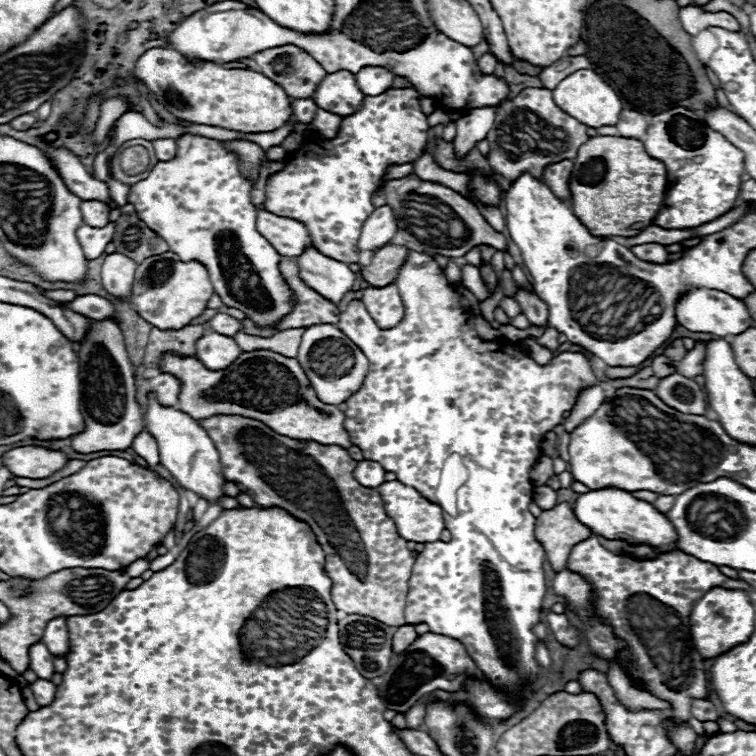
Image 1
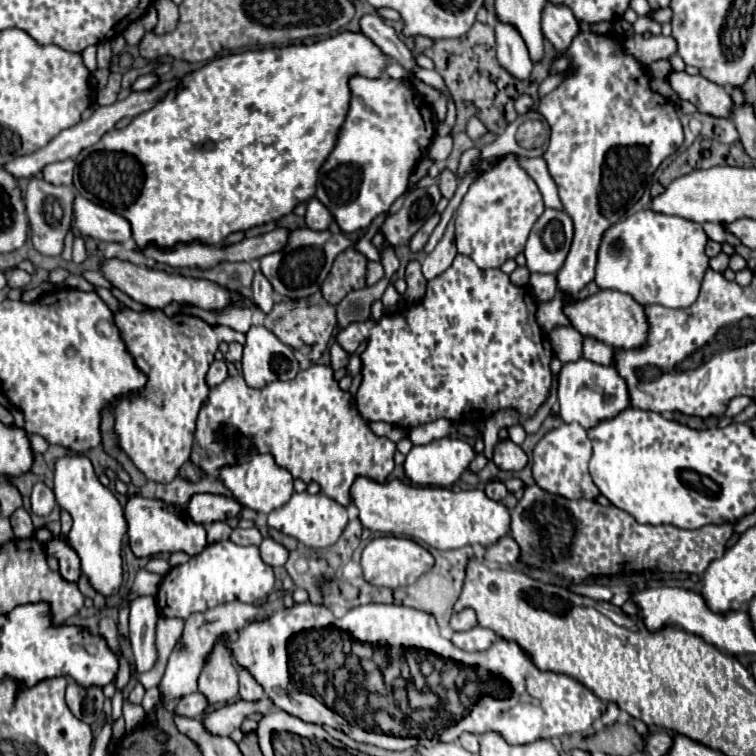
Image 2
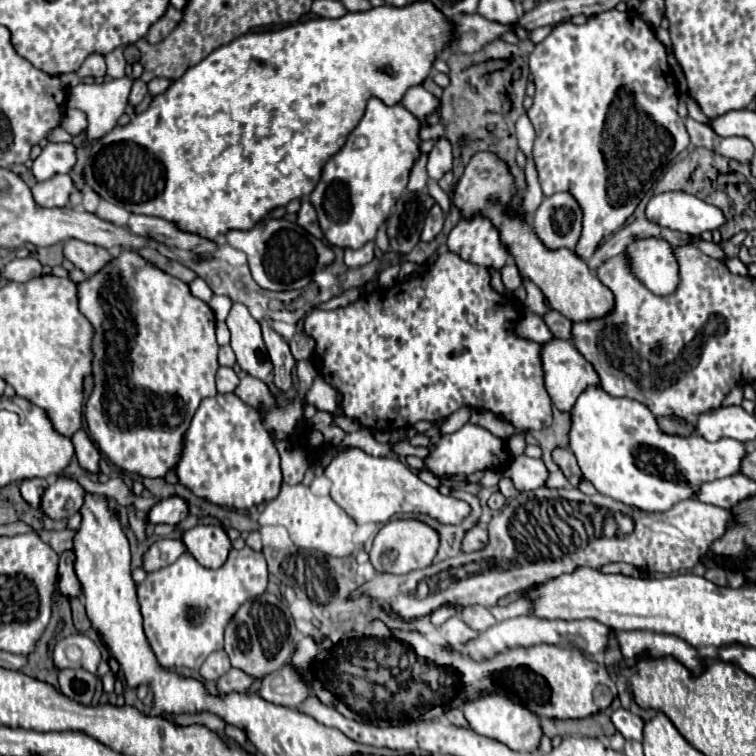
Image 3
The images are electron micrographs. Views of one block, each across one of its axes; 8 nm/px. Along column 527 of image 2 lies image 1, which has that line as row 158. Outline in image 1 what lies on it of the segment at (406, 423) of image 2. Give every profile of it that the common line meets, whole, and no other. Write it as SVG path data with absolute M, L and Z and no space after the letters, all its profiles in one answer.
M398 88L398 90L386 90L380 96L364 96L360 108L354 114L342 118L340 130L334 138L326 140L310 134L308 138L304 138L302 146L292 154L294 160L288 160L288 164L282 170L274 172L266 180L264 210L276 216L296 218L298 222L304 222L308 226L308 232L312 234L314 246L324 256L334 258L338 262L358 264L360 252L356 250L356 244L364 220L374 210L372 194L384 184L384 174L388 166L414 162L424 154L424 148L428 144L428 134L430 134L430 124L426 122L426 114L420 108L420 98L416 90Z

